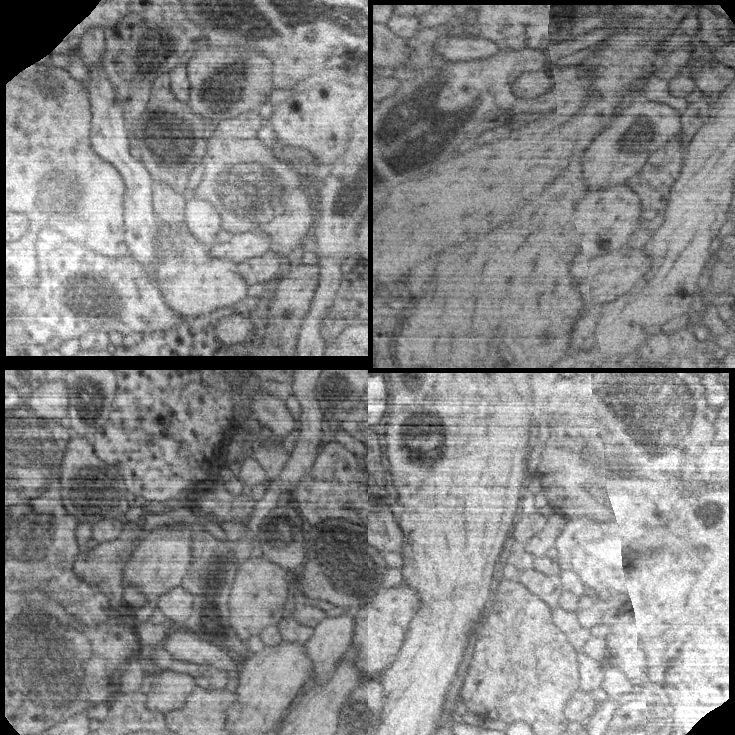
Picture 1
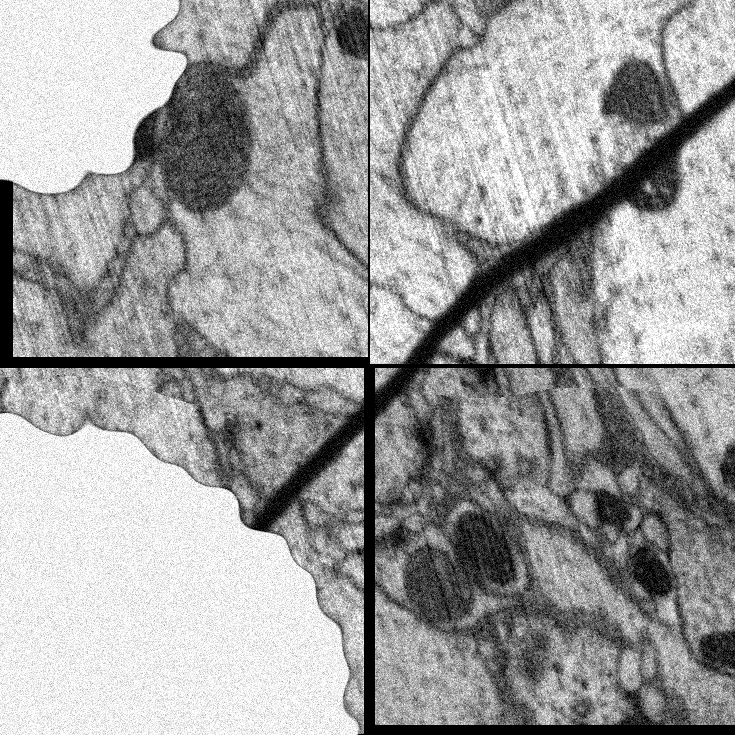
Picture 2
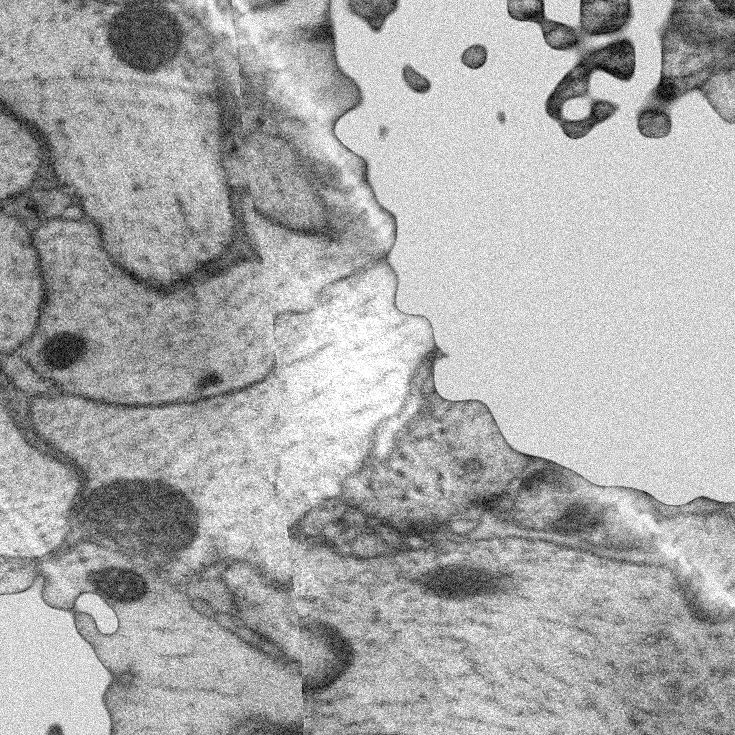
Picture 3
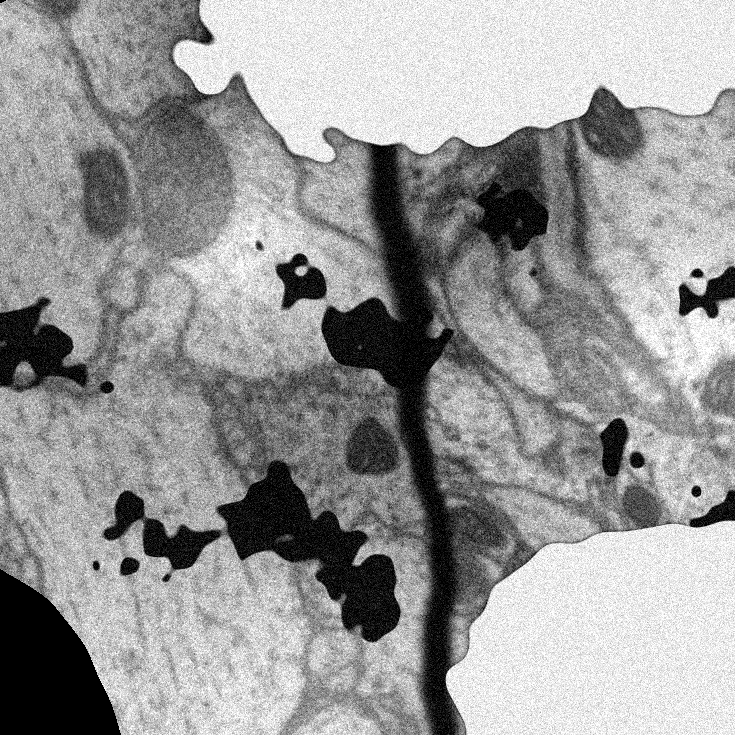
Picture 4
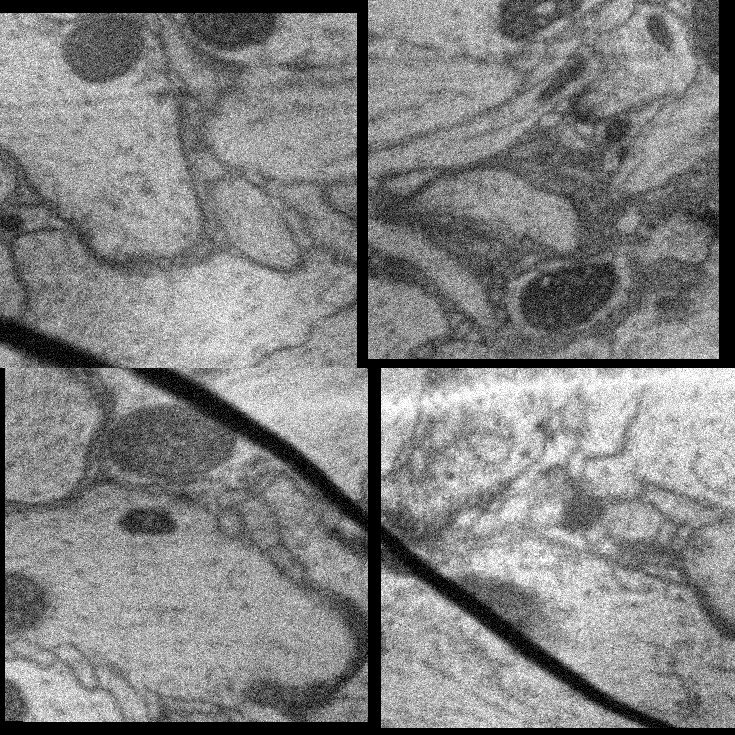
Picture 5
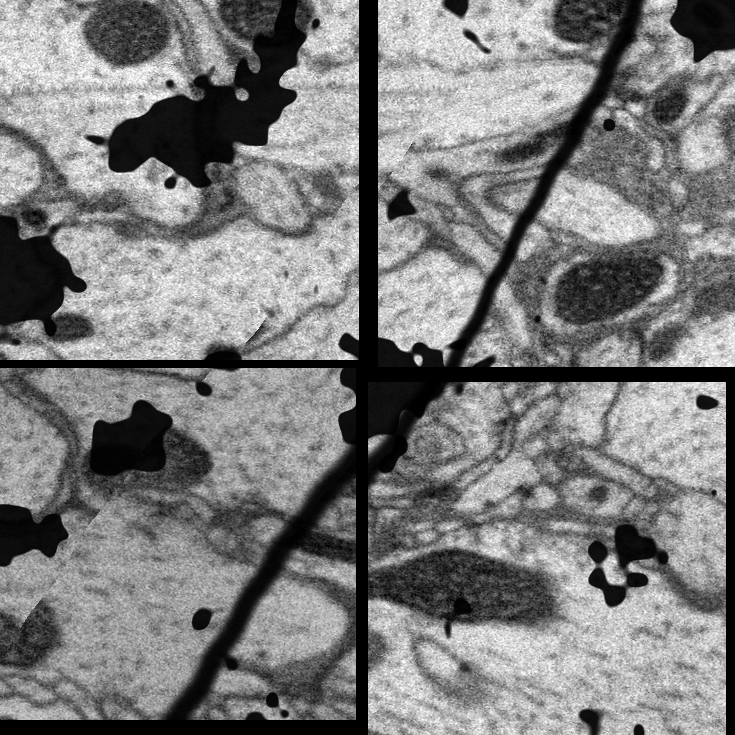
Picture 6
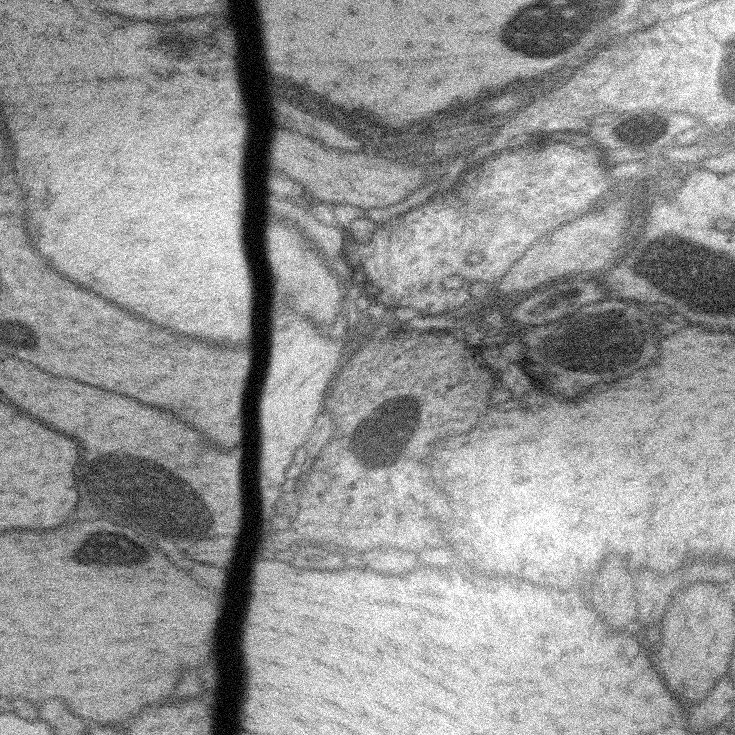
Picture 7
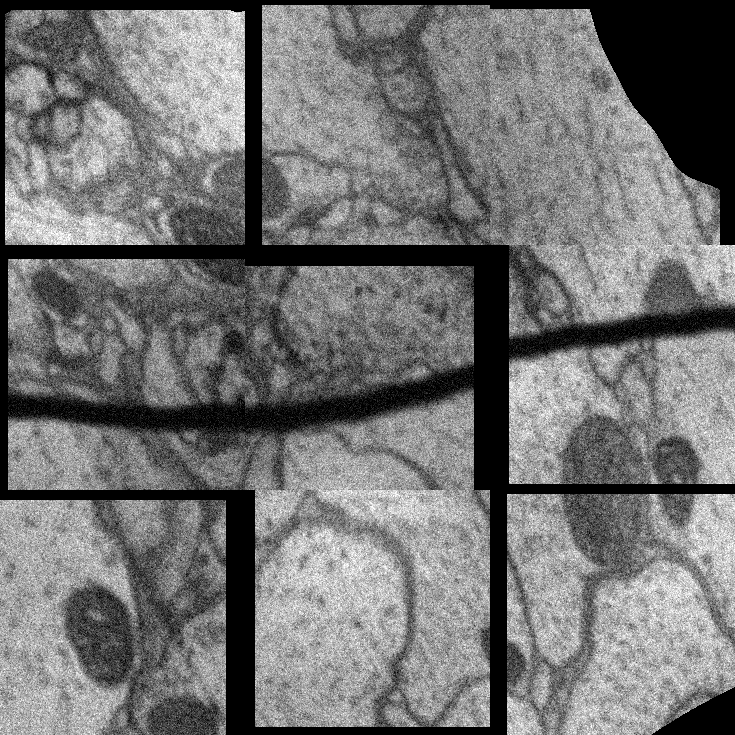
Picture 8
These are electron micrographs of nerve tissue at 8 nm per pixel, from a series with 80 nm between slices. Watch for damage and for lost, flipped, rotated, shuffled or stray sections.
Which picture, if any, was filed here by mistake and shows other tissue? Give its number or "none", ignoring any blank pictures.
1

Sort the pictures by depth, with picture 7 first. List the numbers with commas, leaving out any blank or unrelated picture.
7, 4, 2, 8, 3, 5, 6

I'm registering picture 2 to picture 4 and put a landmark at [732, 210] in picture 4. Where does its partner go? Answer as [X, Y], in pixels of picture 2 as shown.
[723, 291]

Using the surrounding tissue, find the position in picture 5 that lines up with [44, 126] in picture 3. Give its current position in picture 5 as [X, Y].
[4, 149]

